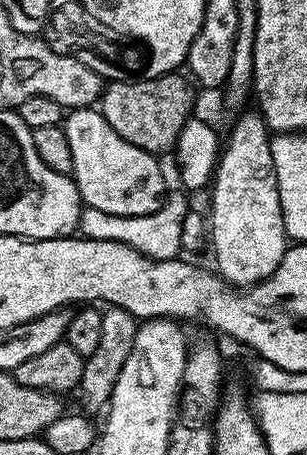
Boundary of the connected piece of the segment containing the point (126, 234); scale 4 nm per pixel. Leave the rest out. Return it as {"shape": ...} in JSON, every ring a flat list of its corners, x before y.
{"shape":[[182,190,177,191,171,191,167,195,160,206,160,210,156,210,152,214,144,214,143,216,117,216,116,214,104,214,104,210,83,207,82,216,78,219,81,235,88,240,107,240,108,242,127,244,140,254,150,256,153,260,173,260,181,253,178,251,182,248,182,231,186,228,186,211,190,208,189,202,186,201,187,193]]}

